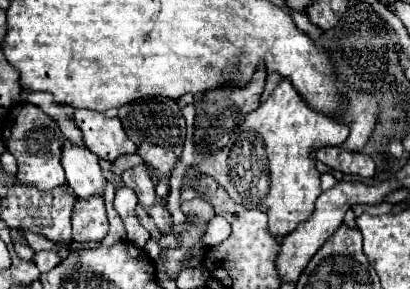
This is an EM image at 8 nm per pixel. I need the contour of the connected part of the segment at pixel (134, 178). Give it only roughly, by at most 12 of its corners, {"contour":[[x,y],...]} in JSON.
{"contour":[[148,167],[122,173],[126,187],[134,189],[138,203],[148,211],[156,205]]}

